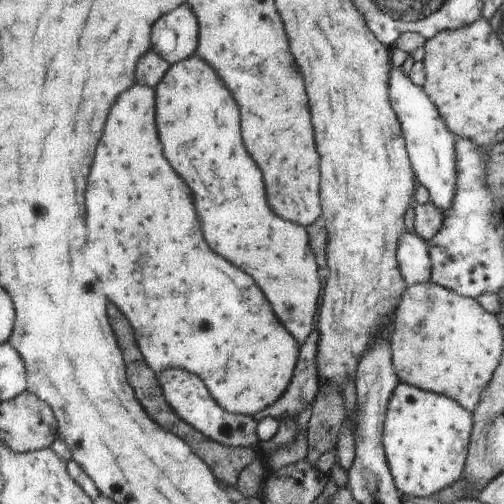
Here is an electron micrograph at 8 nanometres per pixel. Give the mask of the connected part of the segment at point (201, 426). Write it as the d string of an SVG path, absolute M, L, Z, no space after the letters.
M167 368L159 373L163 393L175 411L191 425L202 431L208 438L229 447L252 447L258 440L257 422L248 415L236 414L225 409L211 393L205 380L186 369Z

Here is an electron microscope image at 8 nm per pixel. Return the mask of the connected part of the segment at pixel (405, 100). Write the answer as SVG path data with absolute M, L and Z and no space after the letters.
M392 67L389 82L392 104L396 104L396 114L400 114L403 136L408 138L408 154L411 167L420 184L428 189L430 202L443 214L454 206L458 192L458 162L454 156L454 136L439 113L434 101L424 92L423 87L411 80L401 67Z

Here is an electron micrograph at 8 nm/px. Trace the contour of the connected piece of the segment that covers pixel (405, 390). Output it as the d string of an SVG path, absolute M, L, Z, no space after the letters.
M399 383L388 404L383 426L383 447L400 494L430 497L462 479L473 428L472 413L459 401Z

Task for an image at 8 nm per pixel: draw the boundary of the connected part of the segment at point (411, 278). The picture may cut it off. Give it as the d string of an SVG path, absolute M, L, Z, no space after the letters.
M406 233L397 248L398 266L406 284L431 280L431 260L428 244L414 233Z

